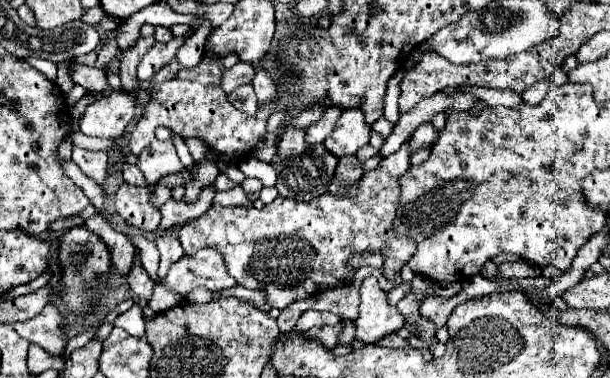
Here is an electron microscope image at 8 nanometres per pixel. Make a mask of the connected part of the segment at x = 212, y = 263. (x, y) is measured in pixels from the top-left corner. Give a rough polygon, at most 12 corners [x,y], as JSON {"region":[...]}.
{"region":[[210,248],[178,260],[162,282],[182,296],[236,286]]}

